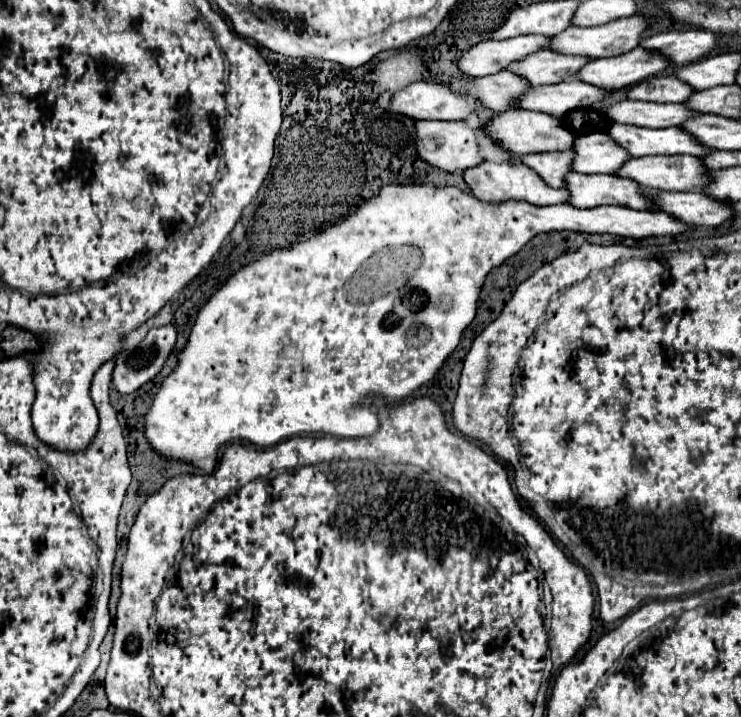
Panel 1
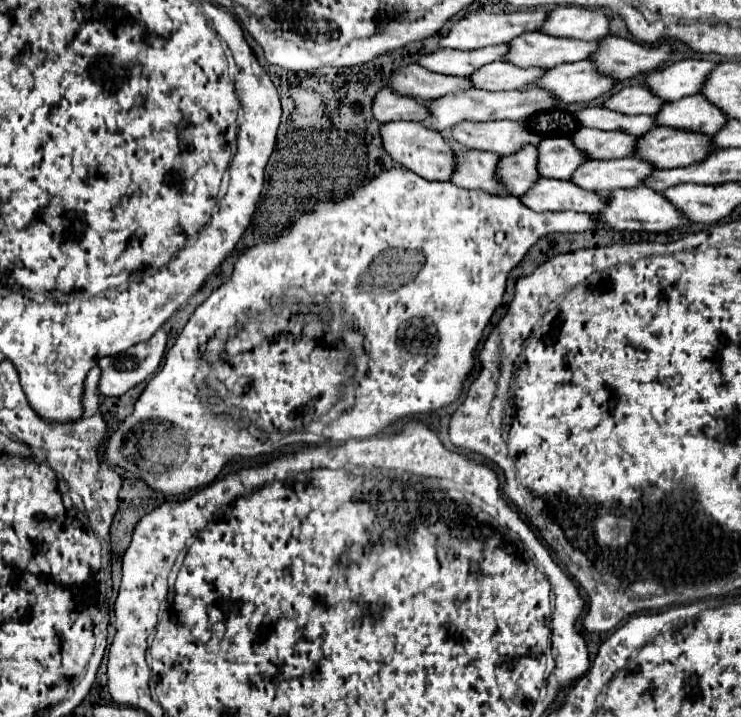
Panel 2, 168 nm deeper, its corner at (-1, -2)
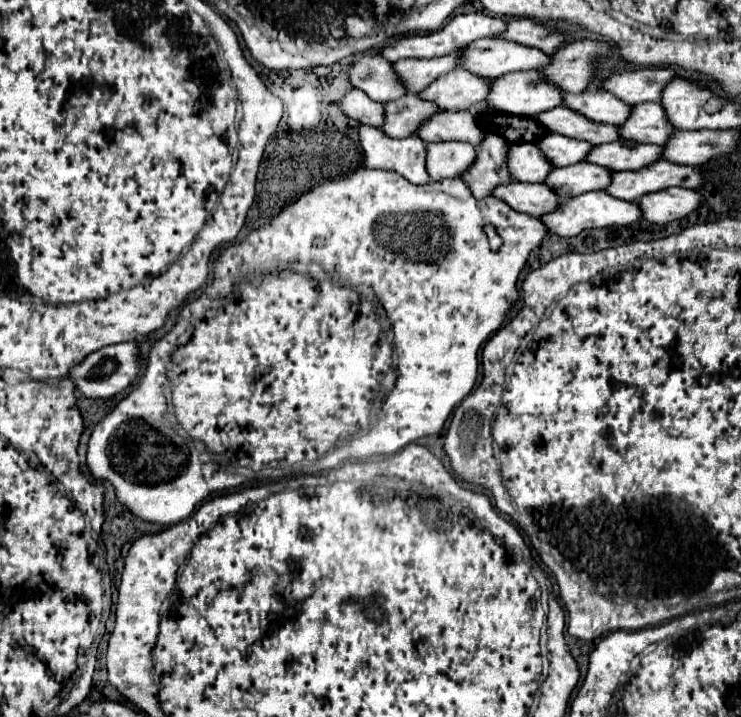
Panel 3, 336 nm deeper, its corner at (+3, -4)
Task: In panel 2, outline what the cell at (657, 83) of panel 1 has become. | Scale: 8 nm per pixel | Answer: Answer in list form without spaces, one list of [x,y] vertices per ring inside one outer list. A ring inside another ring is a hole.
[[[644,85],[622,87],[618,93],[604,101],[606,109],[626,115],[656,115],[662,107],[662,99],[652,95]]]

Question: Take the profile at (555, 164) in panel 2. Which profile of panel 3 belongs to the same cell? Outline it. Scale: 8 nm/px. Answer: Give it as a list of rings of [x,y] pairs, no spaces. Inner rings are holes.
[[[522,143],[510,147],[508,169],[516,181],[540,183],[550,175],[554,167],[536,143]]]

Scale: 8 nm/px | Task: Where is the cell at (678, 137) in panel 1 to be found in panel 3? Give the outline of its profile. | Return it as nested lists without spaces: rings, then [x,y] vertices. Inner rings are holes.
[[[548,133],[538,143],[538,147],[548,155],[548,159],[552,159],[554,167],[566,167],[566,165],[574,165],[574,163],[584,161],[594,145],[586,143],[582,139],[572,139],[572,137],[558,135],[558,133]]]

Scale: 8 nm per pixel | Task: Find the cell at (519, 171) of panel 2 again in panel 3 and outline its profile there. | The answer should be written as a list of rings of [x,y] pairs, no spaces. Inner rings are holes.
[[[488,133],[484,143],[476,149],[476,167],[472,167],[468,179],[464,179],[476,199],[484,199],[492,195],[496,187],[512,183],[508,171],[508,147],[504,137]]]

